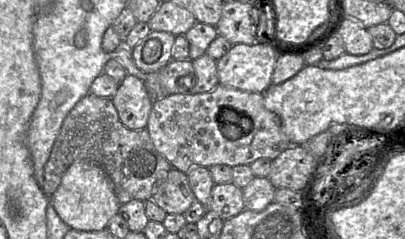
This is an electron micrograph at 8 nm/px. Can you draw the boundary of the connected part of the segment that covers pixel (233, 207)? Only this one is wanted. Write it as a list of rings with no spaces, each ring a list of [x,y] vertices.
[[[232,182],[215,184],[207,210],[216,212],[223,220],[240,214],[245,209],[242,189]]]

